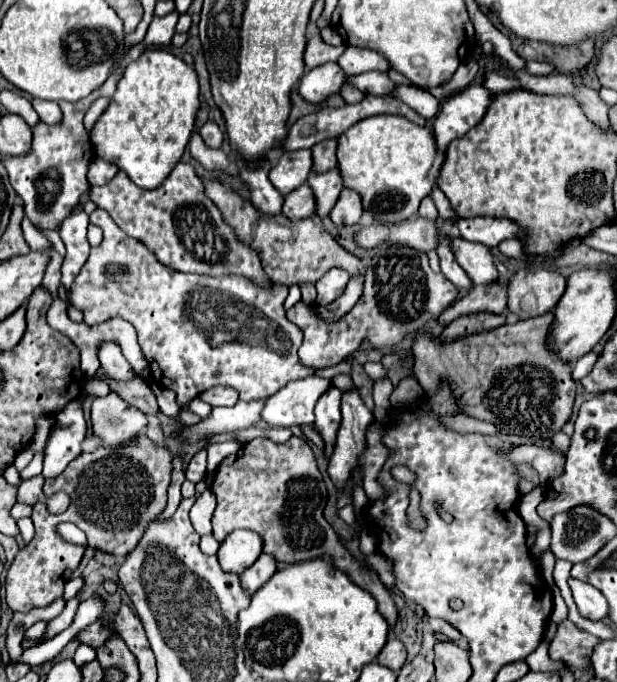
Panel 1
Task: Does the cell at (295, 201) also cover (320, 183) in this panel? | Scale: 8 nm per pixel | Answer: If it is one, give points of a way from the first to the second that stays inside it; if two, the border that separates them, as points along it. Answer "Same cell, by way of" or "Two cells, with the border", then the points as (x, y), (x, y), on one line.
Two cells, with the border (307, 183), (310, 185), (310, 188), (312, 188), (312, 190), (314, 191), (314, 196), (316, 197), (316, 219)

